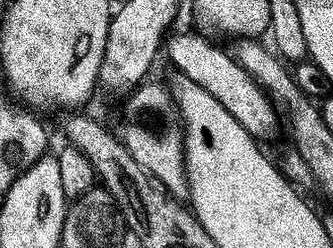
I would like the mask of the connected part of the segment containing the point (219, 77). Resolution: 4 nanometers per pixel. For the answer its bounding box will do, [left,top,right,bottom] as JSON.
[166,33,278,140]

